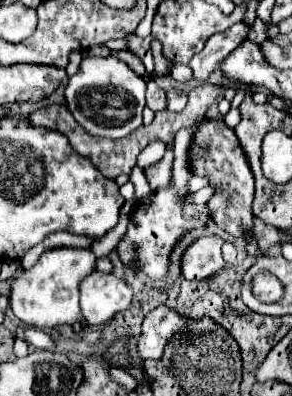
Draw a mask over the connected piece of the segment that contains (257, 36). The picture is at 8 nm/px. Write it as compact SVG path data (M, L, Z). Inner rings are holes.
M256 18L256 22L254 22L252 28L250 28L248 38L250 38L252 42L256 42L256 44L262 44L262 42L268 38L268 34L266 34L266 22L262 22L260 18Z

